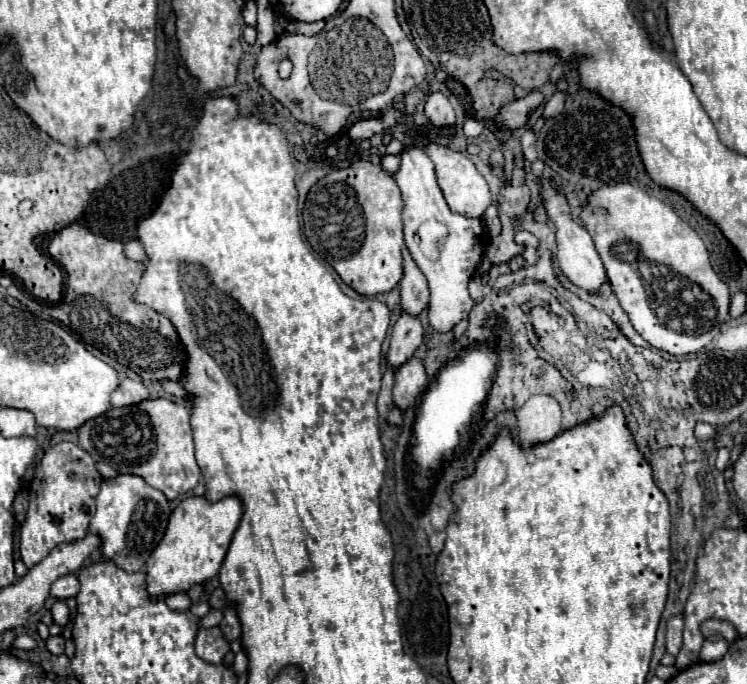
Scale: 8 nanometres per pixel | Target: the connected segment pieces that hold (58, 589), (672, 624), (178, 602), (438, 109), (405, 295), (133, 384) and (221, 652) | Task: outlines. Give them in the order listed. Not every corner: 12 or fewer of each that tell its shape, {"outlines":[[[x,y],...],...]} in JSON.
{"outlines":[[[76,574],[52,584],[50,594],[66,600],[80,590]],[[684,614],[666,622],[666,651],[676,656],[682,648]],[[186,592],[168,594],[166,604],[172,610],[188,610],[191,600]],[[432,92],[426,116],[434,126],[454,124],[448,96]],[[404,250],[402,310],[418,316],[428,306],[428,282]],[[122,380],[112,392],[112,406],[128,406],[150,394],[142,382]],[[220,626],[202,628],[196,636],[196,654],[220,664],[230,644]]]}

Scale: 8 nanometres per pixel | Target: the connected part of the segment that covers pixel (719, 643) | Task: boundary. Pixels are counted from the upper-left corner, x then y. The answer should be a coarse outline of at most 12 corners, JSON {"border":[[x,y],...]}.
{"border":[[726,640],[704,642],[702,662],[716,662],[728,650]]}

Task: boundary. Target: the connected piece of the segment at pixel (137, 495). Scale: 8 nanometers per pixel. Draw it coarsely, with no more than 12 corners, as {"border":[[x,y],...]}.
{"border":[[134,474],[102,480],[90,532],[138,572],[164,536],[166,496]]}

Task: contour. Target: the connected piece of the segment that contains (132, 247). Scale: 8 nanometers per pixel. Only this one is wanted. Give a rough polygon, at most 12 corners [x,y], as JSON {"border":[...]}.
{"border":[[138,240],[126,244],[128,258],[148,262],[144,246]]}

